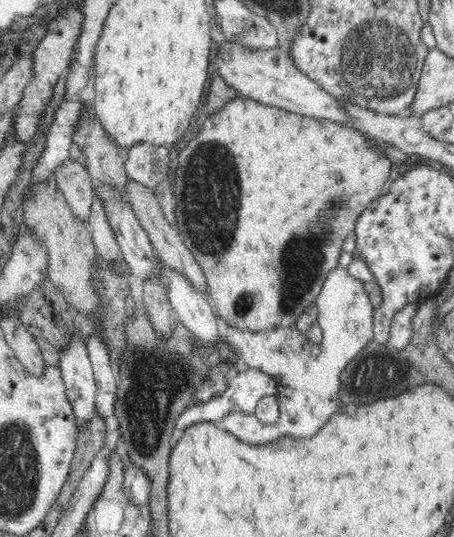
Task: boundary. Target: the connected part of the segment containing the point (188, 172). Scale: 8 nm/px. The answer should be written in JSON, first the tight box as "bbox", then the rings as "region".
{"bbox":[173,96,393,331],"region":[[[234,96],[231,99],[231,102],[229,102],[229,104],[225,104],[225,106],[223,106],[219,112],[215,112],[215,114],[211,114],[211,116],[203,117],[200,119],[200,121],[198,121],[197,136],[193,138],[193,144],[197,146],[197,148],[195,148],[195,152],[193,152],[193,146],[189,146],[191,150],[187,150],[187,152],[179,154],[179,168],[177,168],[177,176],[175,178],[177,182],[175,182],[175,187],[173,189],[175,198],[174,204],[176,204],[175,212],[178,222],[178,233],[185,243],[185,246],[187,246],[187,248],[189,248],[191,252],[196,255],[197,261],[199,261],[199,265],[201,265],[201,269],[203,269],[203,274],[207,279],[207,287],[209,287],[207,296],[209,298],[210,304],[213,306],[217,315],[221,316],[223,320],[225,320],[227,325],[241,330],[261,331],[263,329],[269,328],[291,327],[297,318],[301,316],[301,313],[303,313],[307,307],[313,304],[315,297],[319,296],[327,275],[334,268],[337,268],[339,257],[341,256],[341,251],[343,248],[343,242],[345,242],[345,238],[349,236],[349,233],[353,232],[356,228],[357,218],[361,216],[361,212],[365,210],[365,206],[367,206],[370,202],[373,202],[373,200],[375,200],[377,197],[380,197],[384,193],[383,185],[385,182],[387,182],[387,178],[389,178],[390,169],[392,167],[391,165],[393,163],[388,159],[387,156],[384,156],[384,154],[380,152],[380,149],[377,147],[377,145],[370,144],[370,139],[367,137],[367,135],[353,127],[351,124],[343,125],[337,124],[336,122],[331,122],[330,120],[303,116],[302,114],[286,111],[285,109],[280,109],[279,107],[263,104],[259,101],[255,101],[254,99],[250,99],[249,97],[241,98],[239,96]]]}

